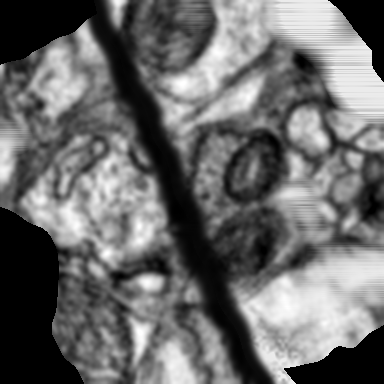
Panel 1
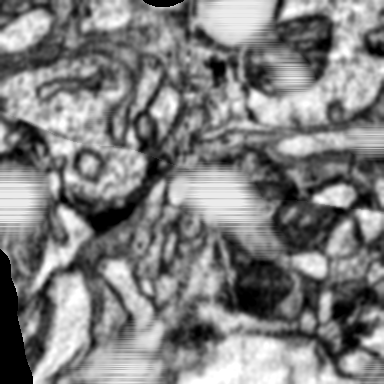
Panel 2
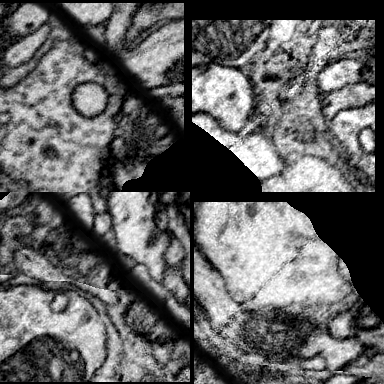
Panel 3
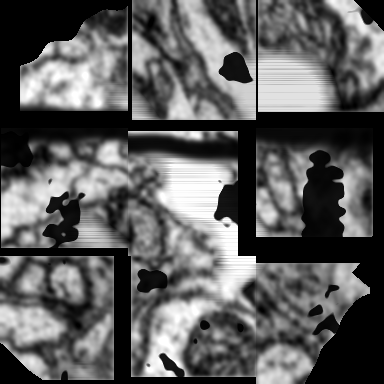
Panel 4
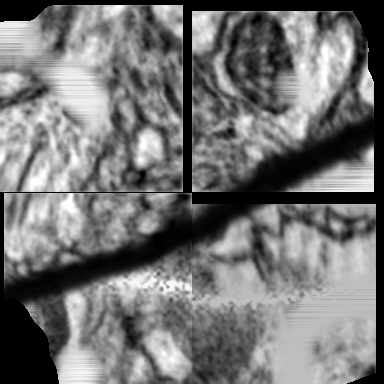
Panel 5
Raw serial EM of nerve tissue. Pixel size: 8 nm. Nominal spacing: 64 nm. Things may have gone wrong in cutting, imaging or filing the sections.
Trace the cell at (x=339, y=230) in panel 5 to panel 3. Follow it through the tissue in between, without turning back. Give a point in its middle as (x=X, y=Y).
(x=102, y=222)

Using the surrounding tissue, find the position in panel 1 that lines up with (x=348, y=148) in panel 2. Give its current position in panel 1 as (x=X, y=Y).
(x=283, y=72)

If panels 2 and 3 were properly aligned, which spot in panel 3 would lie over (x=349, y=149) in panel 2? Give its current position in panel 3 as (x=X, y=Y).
(x=49, y=262)

